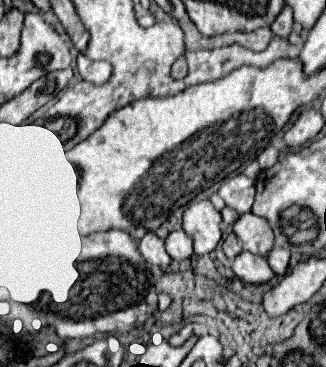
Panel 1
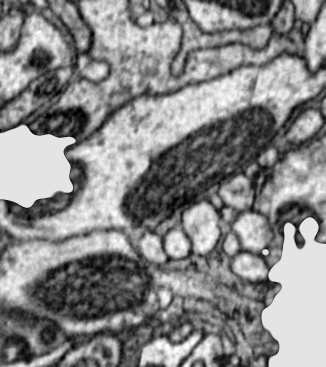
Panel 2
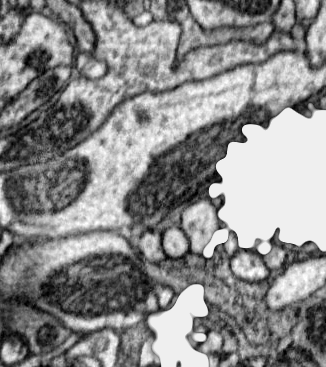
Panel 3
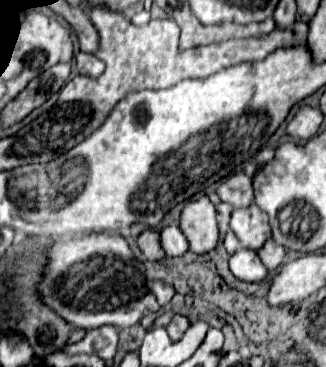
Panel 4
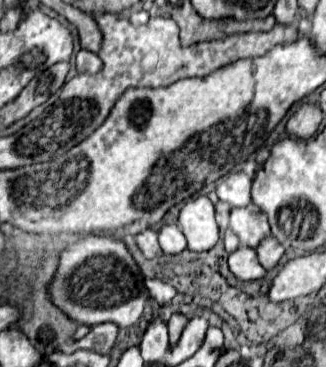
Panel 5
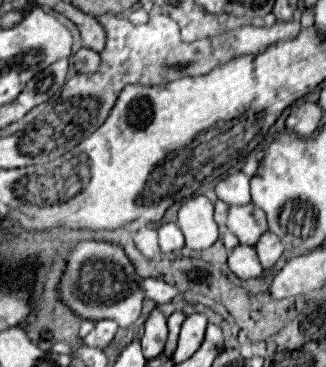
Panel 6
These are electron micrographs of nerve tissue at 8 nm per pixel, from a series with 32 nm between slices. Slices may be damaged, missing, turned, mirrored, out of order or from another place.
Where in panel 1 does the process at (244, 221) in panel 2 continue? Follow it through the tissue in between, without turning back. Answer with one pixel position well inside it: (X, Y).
(256, 235)

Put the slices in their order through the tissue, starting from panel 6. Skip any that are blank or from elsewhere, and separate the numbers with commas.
6, 5, 4, 3, 2, 1

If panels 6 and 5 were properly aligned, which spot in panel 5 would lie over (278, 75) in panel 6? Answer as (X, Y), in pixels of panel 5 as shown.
(278, 75)

